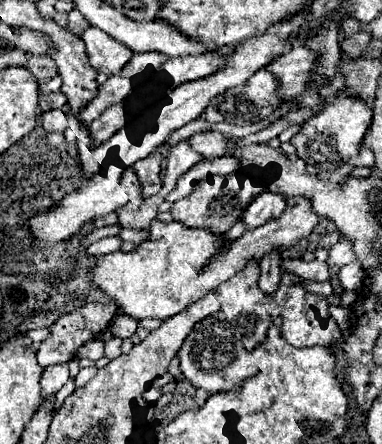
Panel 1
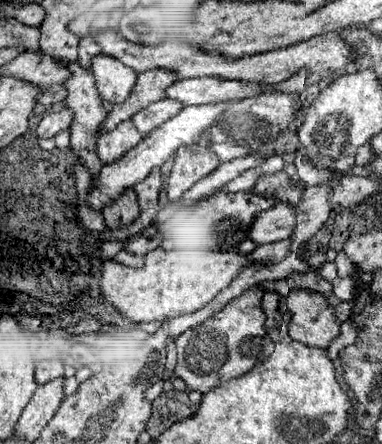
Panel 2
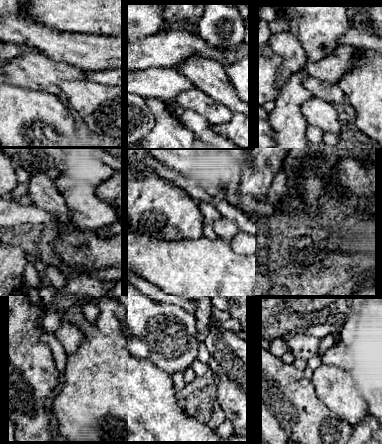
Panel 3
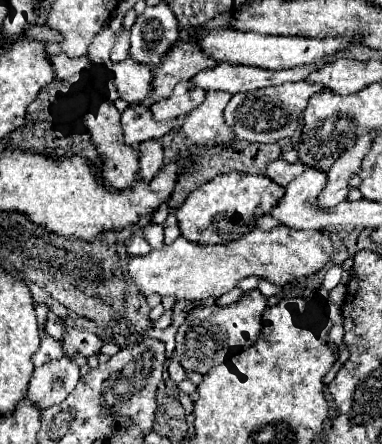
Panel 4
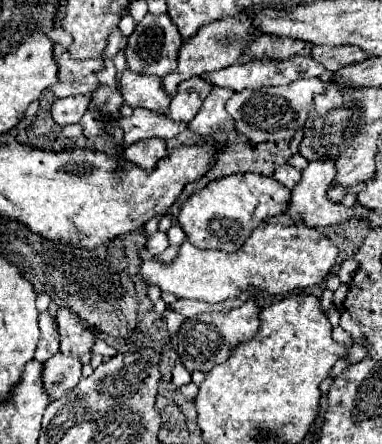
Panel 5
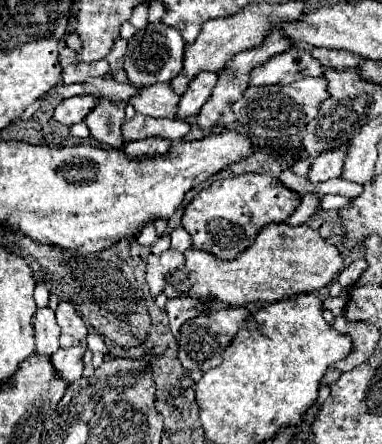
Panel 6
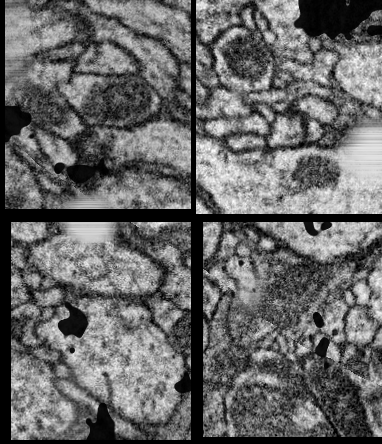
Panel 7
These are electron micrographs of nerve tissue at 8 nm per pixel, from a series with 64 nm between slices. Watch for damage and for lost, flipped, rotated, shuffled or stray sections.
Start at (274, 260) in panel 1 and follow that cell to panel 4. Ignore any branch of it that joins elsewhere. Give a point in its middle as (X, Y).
(271, 400)

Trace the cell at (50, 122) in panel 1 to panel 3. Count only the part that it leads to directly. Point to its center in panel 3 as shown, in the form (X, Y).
(318, 113)

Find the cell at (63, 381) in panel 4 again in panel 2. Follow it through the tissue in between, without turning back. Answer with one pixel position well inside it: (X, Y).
(34, 417)

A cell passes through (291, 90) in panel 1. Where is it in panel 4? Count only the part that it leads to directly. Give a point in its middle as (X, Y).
(344, 77)

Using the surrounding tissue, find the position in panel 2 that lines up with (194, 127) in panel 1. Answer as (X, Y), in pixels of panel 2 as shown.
(195, 148)

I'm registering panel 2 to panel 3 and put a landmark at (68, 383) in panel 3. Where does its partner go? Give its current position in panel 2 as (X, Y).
(324, 378)

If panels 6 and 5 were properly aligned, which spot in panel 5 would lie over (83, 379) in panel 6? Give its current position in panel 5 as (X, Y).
(83, 379)

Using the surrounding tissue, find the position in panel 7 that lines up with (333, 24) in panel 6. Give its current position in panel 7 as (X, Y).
(60, 21)

